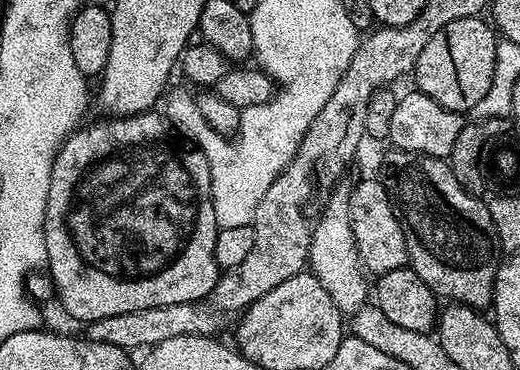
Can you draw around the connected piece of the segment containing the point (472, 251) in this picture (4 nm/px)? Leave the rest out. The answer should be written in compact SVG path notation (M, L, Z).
M389 149L380 170L386 192L392 201L394 212L408 249L408 266L435 292L437 299L452 304L472 306L484 312L491 307L492 293L496 283L496 273L500 267L502 251L496 225L487 205L475 194L467 194L458 184L451 165L443 158L431 158L425 154L411 154L405 150Z

